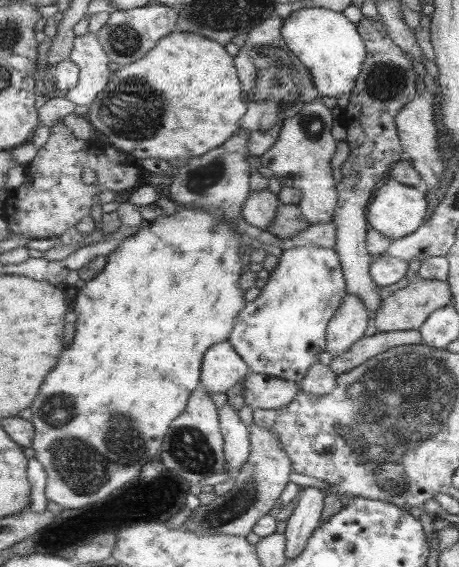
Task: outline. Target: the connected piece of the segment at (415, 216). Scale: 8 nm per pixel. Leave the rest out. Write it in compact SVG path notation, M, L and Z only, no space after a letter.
M387 178L374 193L368 211L368 222L376 229L395 241L414 234L427 221L427 197L423 188L416 188L401 183L399 180Z

